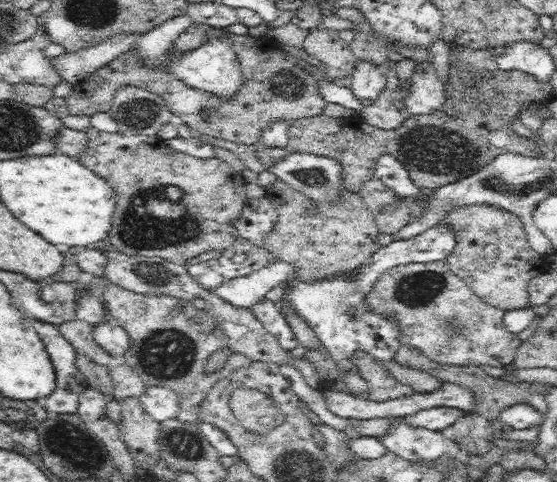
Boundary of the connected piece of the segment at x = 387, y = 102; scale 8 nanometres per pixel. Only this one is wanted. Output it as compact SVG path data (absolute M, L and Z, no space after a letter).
M387 60L383 64L388 68L386 91L378 99L372 100L370 105L362 107L360 117L374 128L396 129L405 118L404 114L391 103L400 84L395 68L396 62Z

